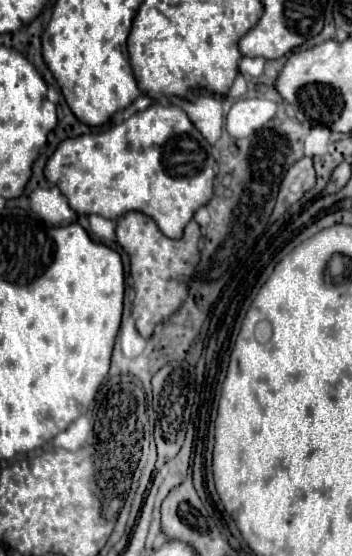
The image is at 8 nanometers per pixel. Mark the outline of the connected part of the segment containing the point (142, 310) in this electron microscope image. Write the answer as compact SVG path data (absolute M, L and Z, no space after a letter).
M128 212L116 222L116 240L130 256L130 274L134 278L134 320L140 336L150 338L154 328L172 316L188 298L190 278L200 262L200 226L192 220L180 240L166 238L156 222L142 212Z

